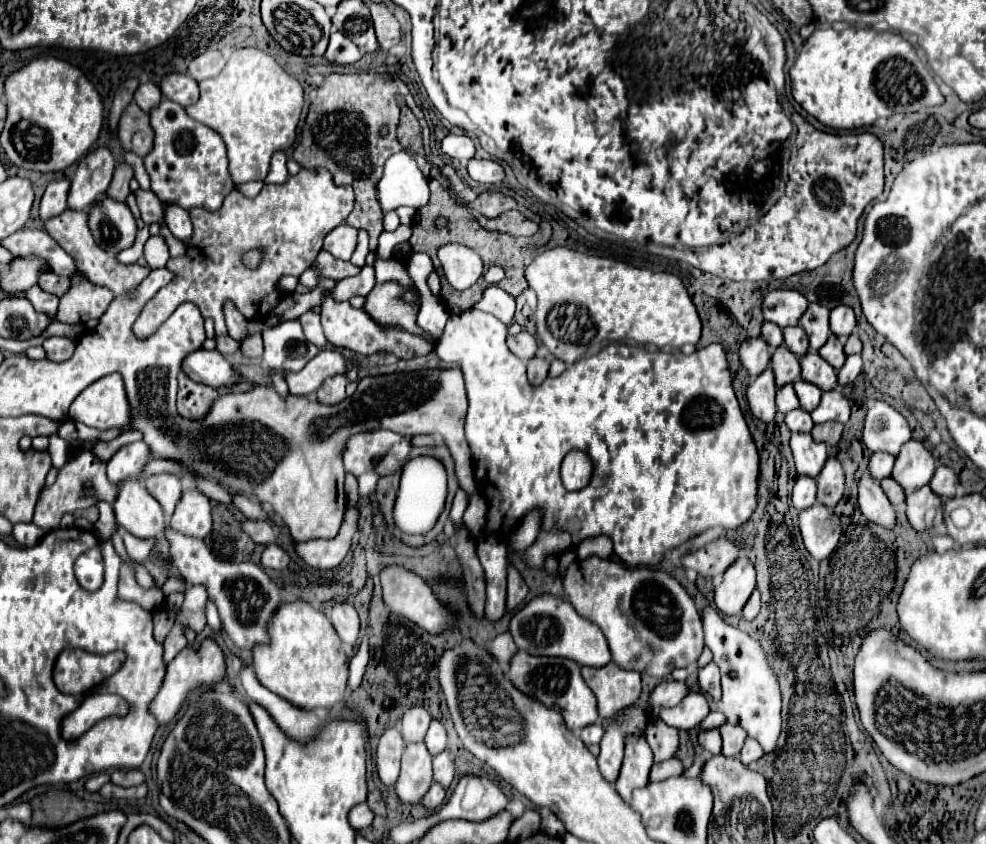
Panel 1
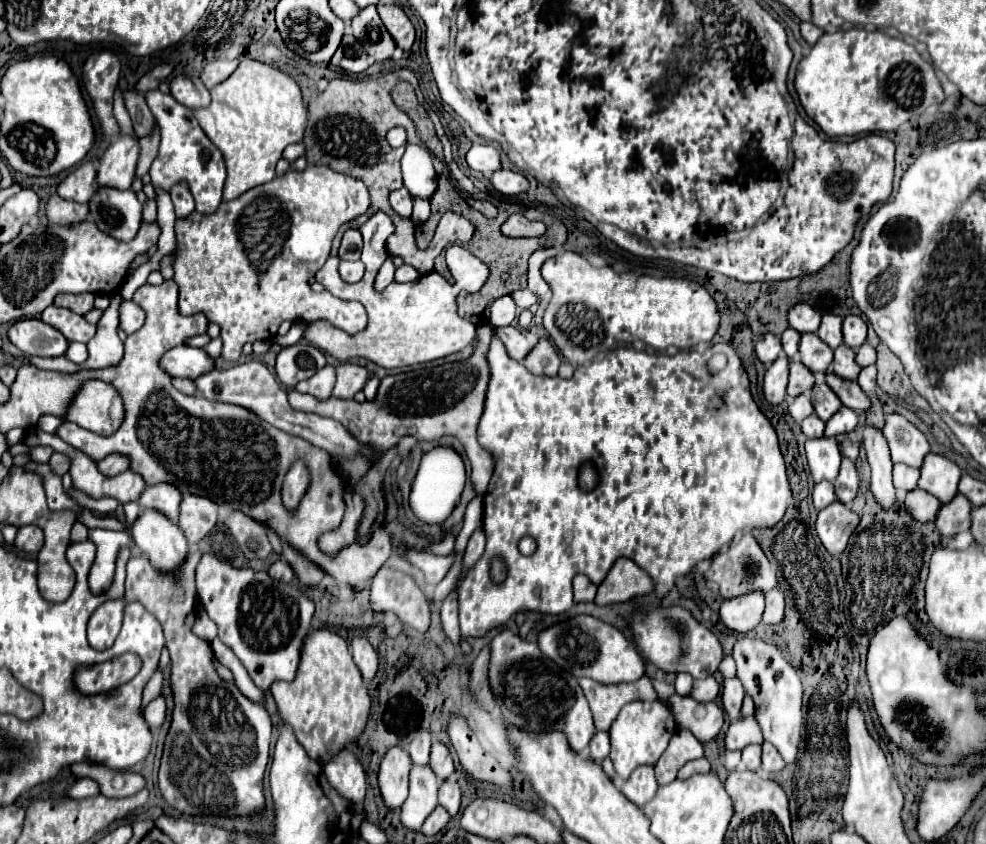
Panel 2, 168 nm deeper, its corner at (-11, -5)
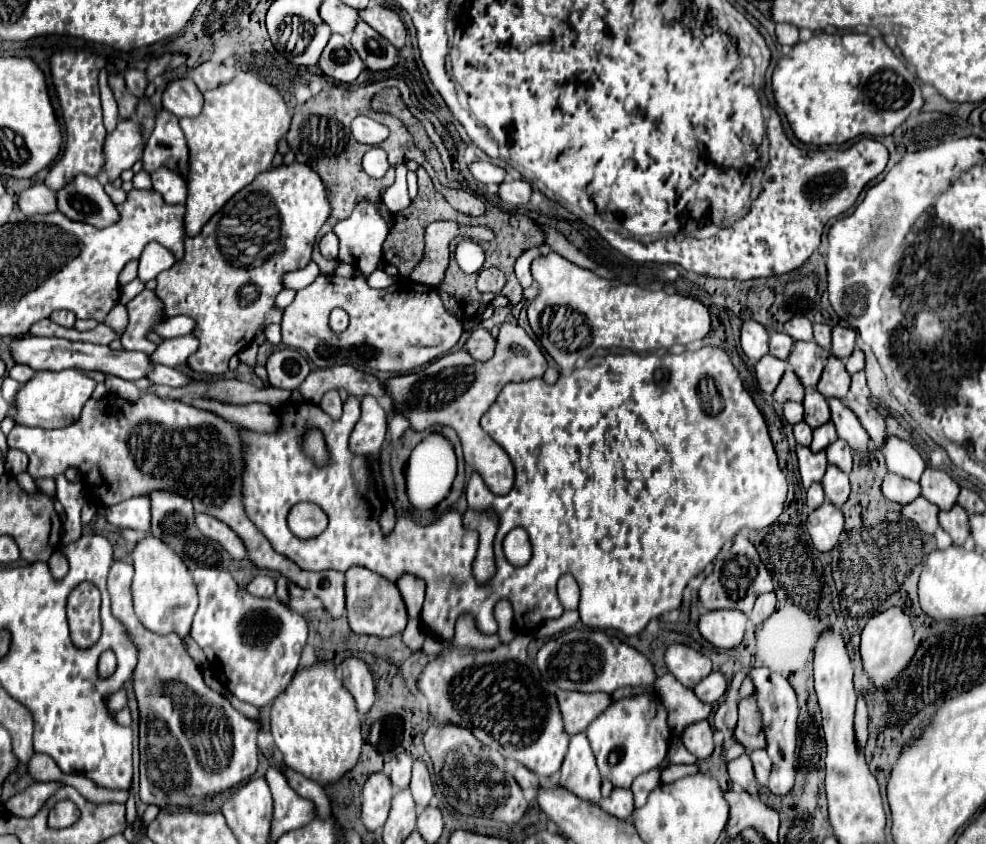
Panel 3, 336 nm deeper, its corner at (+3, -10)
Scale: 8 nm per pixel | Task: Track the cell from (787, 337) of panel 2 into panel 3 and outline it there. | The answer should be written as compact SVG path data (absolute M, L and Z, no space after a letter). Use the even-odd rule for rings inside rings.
M773 333L771 335L769 353L773 353L777 359L787 359L791 347L793 347L793 339L787 333Z

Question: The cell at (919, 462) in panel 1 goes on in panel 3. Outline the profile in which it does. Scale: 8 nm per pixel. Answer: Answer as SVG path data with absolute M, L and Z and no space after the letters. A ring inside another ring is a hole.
M927 467L921 475L919 485L921 485L921 497L925 497L943 511L949 511L951 505L957 501L959 485L945 471Z

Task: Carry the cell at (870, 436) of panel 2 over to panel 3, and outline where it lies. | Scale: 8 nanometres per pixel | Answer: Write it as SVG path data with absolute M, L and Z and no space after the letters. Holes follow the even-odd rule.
M829 399L829 407L831 407L831 421L837 427L837 435L841 439L845 439L859 453L863 463L869 463L871 437L867 435L867 431L859 423L857 415L853 411L849 411L839 399Z

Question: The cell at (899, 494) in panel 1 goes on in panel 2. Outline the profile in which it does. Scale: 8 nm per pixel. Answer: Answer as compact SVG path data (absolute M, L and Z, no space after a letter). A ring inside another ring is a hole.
M917 488L917 490L913 490L913 492L907 494L905 508L919 522L935 522L937 512L941 508L941 502L935 496L927 494L925 490Z

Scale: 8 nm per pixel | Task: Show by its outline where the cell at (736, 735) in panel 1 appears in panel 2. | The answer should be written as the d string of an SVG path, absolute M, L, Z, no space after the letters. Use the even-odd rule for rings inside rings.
M751 744L751 746L743 748L743 768L751 770L751 772L761 770L761 746L759 744Z

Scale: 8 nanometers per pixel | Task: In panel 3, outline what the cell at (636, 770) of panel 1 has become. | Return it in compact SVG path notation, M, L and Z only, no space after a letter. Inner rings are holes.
M613 787L611 795L601 801L601 809L619 819L629 819L633 813L633 791L623 787Z

